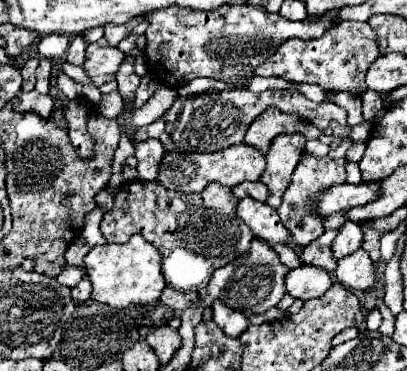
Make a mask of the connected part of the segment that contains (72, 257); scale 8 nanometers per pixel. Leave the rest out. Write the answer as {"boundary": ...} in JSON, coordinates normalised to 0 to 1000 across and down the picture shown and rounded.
{"boundary":[[[174,658],[170,668],[165,668],[165,712],[170,717],[194,717],[194,722],[204,722],[209,712],[204,712],[204,695],[209,695],[209,685],[224,674],[224,663],[189,663],[189,658]]]}

